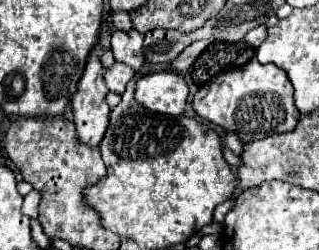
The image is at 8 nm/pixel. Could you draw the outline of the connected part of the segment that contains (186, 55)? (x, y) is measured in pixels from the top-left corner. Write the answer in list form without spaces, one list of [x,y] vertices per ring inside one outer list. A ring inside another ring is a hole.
[[[199,40],[199,42],[193,42],[191,46],[187,46],[187,50],[183,50],[175,60],[173,60],[173,70],[177,70],[177,72],[181,72],[181,70],[187,70],[195,60],[197,60],[197,56],[211,44],[213,40]]]

